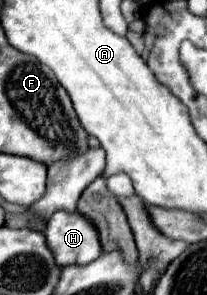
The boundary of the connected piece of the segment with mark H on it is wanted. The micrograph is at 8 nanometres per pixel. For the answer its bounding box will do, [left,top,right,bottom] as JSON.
[45,213,103,267]

